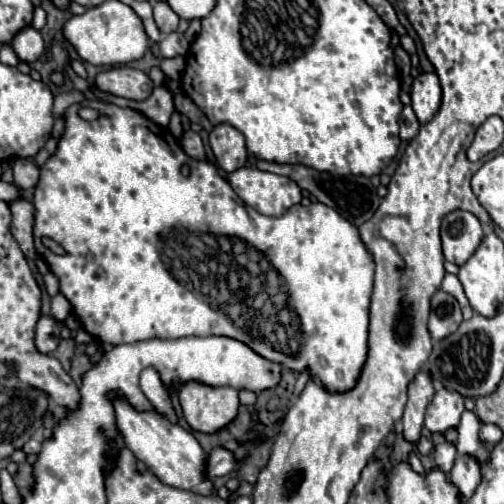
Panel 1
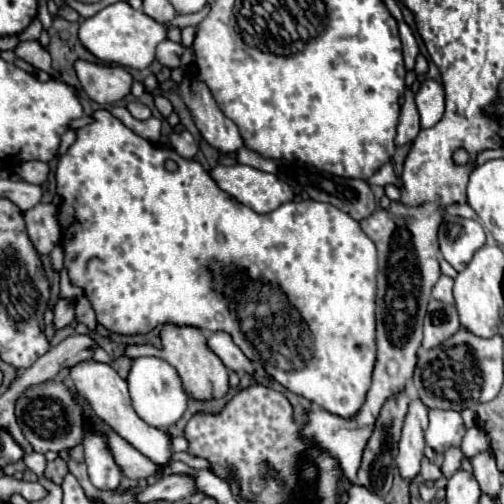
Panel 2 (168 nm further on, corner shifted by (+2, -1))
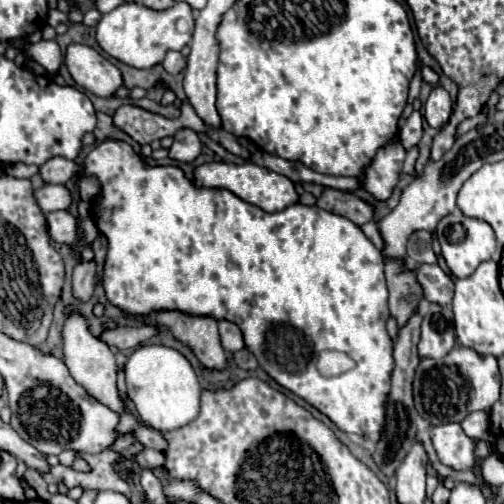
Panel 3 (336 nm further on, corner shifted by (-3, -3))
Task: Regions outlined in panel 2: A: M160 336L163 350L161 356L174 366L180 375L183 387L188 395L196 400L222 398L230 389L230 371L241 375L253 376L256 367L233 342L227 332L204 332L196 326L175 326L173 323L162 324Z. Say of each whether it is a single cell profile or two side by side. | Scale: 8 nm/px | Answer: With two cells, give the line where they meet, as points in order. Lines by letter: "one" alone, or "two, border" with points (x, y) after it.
A: two, border (206, 332), (208, 347), (229, 371)

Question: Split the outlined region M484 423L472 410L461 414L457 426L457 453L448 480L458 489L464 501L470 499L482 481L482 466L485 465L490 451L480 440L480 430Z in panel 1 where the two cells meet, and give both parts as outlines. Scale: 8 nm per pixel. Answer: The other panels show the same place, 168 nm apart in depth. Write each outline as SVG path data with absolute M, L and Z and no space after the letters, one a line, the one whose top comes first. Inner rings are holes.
M465 410L461 414L459 426L456 427L458 455L473 455L482 466L485 465L490 454L487 445L480 440L480 430L483 425L484 423L475 416L472 410Z
M458 455L448 473L448 480L458 489L461 498L467 501L482 481L482 465L473 455Z

